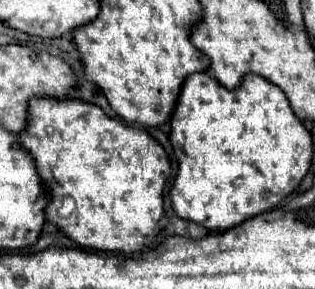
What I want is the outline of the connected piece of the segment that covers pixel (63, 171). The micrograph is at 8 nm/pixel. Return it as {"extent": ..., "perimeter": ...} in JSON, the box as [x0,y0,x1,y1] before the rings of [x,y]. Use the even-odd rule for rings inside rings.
{"extent":[19,98,171,254],"perimeter":[[[33,98],[29,102],[29,120],[27,120],[27,128],[19,134],[19,140],[23,144],[25,150],[31,152],[31,156],[35,158],[37,162],[37,172],[45,184],[45,188],[49,190],[51,194],[51,204],[47,206],[47,220],[51,224],[57,224],[71,240],[75,240],[77,244],[81,246],[87,246],[87,248],[95,248],[95,250],[103,250],[103,252],[125,252],[125,254],[131,254],[131,252],[137,252],[145,246],[149,246],[157,234],[161,232],[161,218],[165,214],[163,210],[163,190],[165,190],[165,182],[167,178],[171,176],[171,160],[165,152],[165,148],[155,140],[151,138],[145,130],[139,130],[139,128],[131,128],[131,126],[125,126],[123,122],[119,120],[113,120],[109,118],[99,106],[95,106],[95,114],[93,114],[93,104],[89,102],[81,102],[81,100],[53,100],[53,98]],[[71,200],[73,202],[73,208],[65,208],[65,202]]]}

